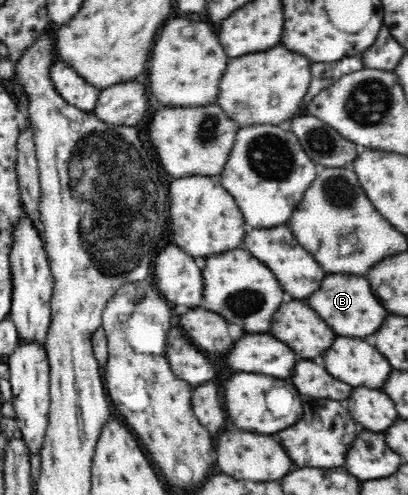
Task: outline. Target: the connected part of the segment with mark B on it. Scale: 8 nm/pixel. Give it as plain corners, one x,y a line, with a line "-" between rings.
328,275
326,281
322,283
322,289
318,289
318,293
314,293
314,297
310,297
308,301
310,301
310,307
316,309
320,313
320,317
338,335
344,335
344,337
364,339
372,333
376,333
388,315
386,307
372,293
368,279
356,277
356,275

